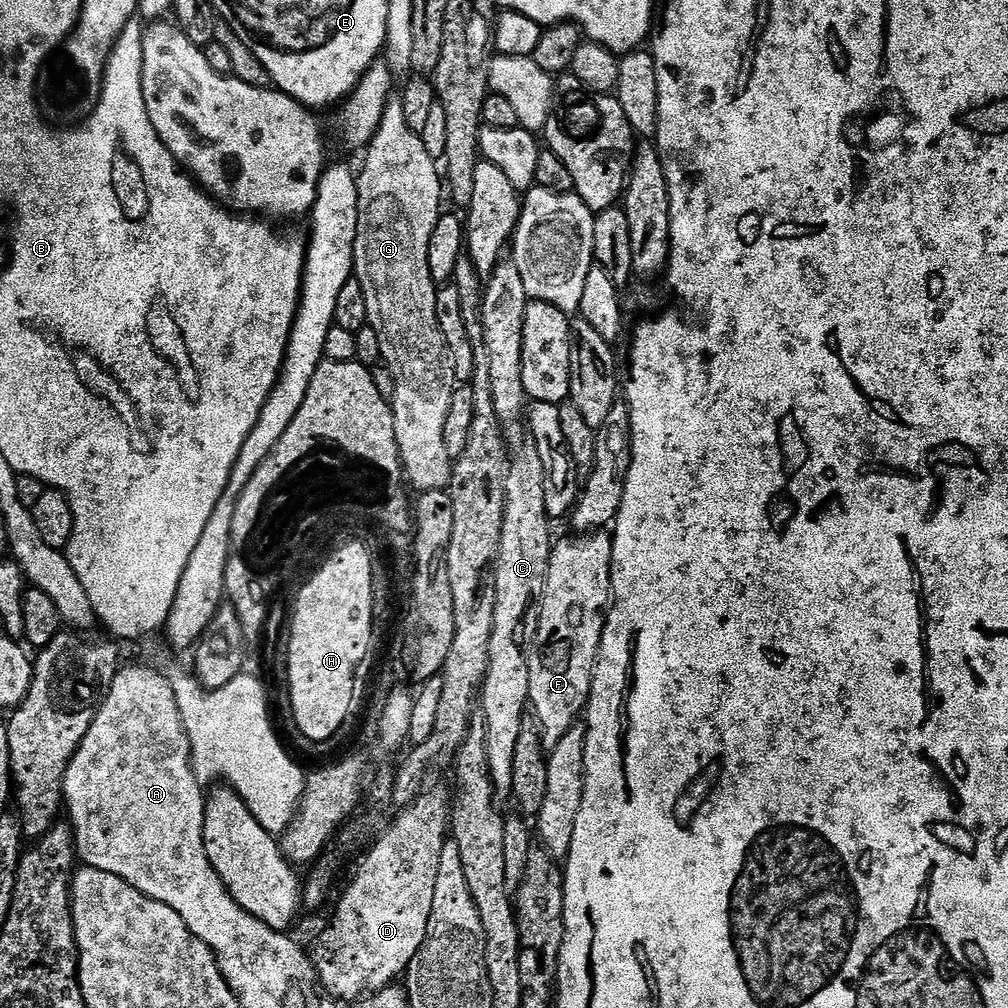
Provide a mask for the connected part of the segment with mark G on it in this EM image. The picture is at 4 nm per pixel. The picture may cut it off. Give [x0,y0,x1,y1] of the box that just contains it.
[354,98,458,493]

